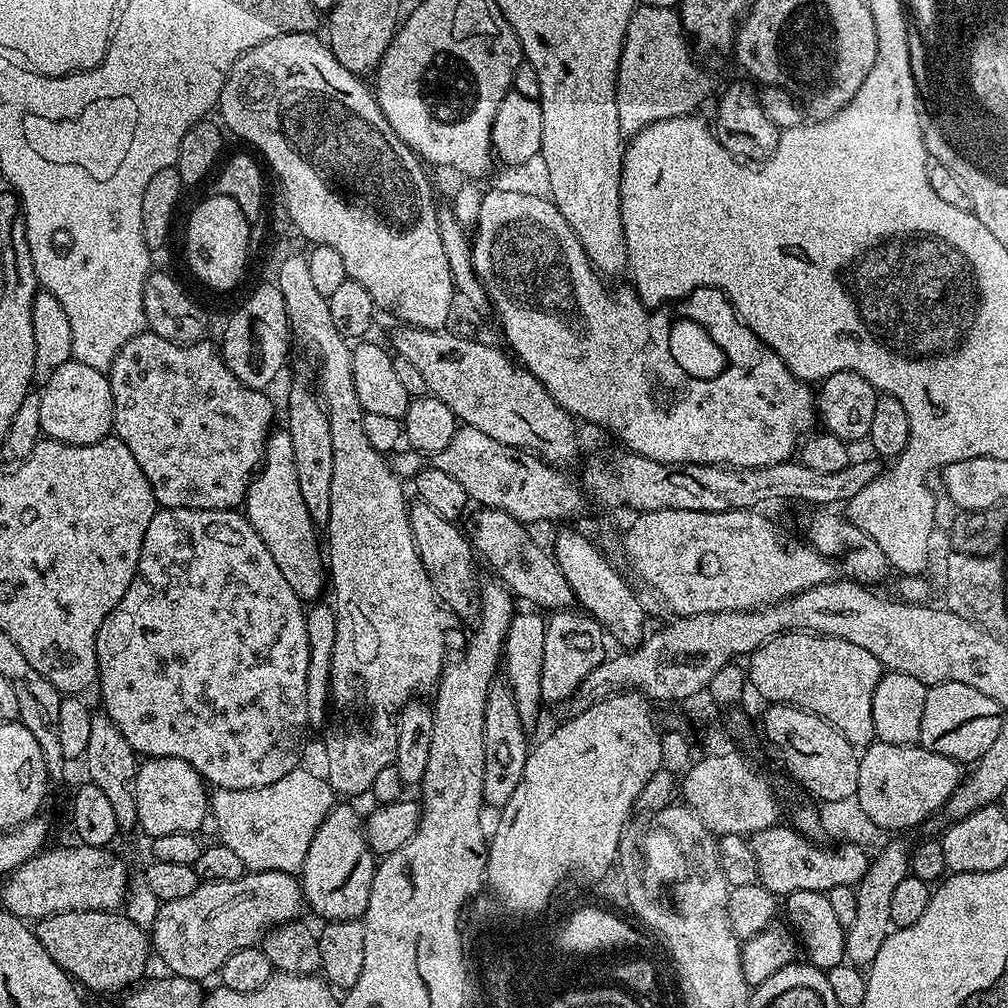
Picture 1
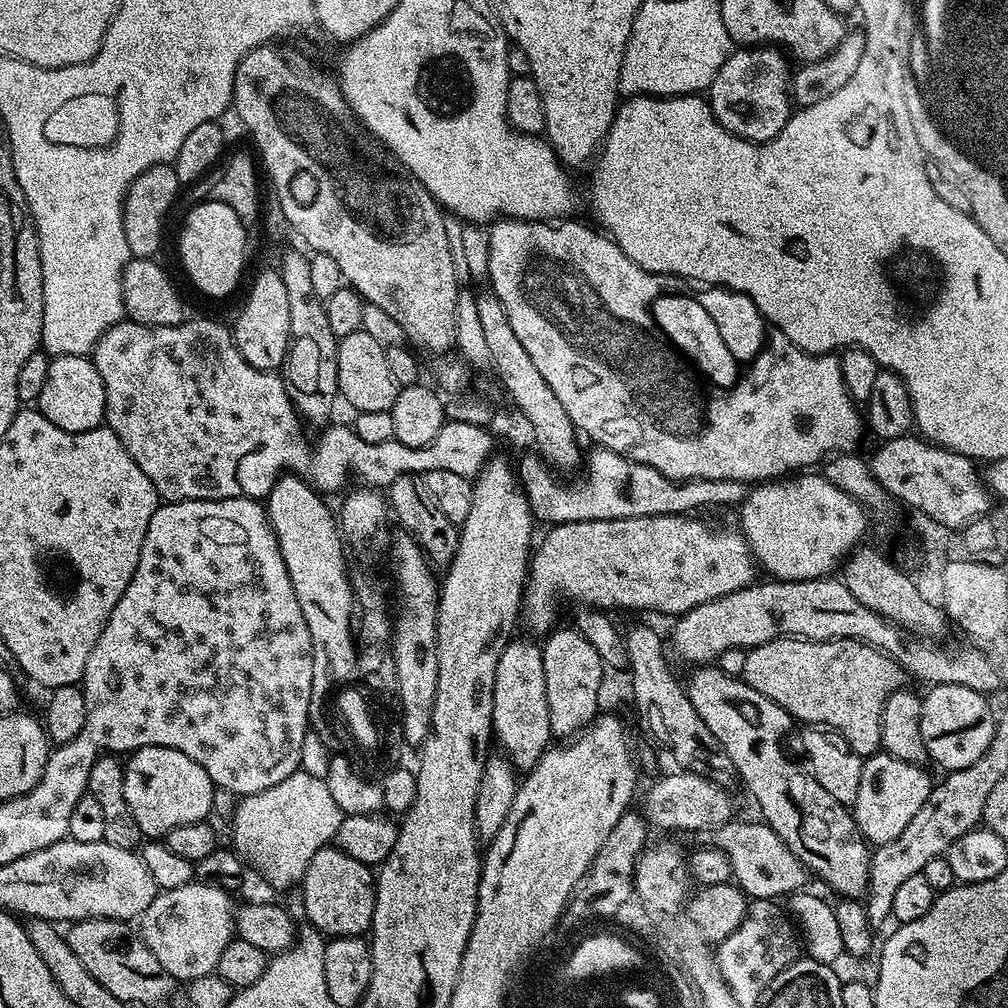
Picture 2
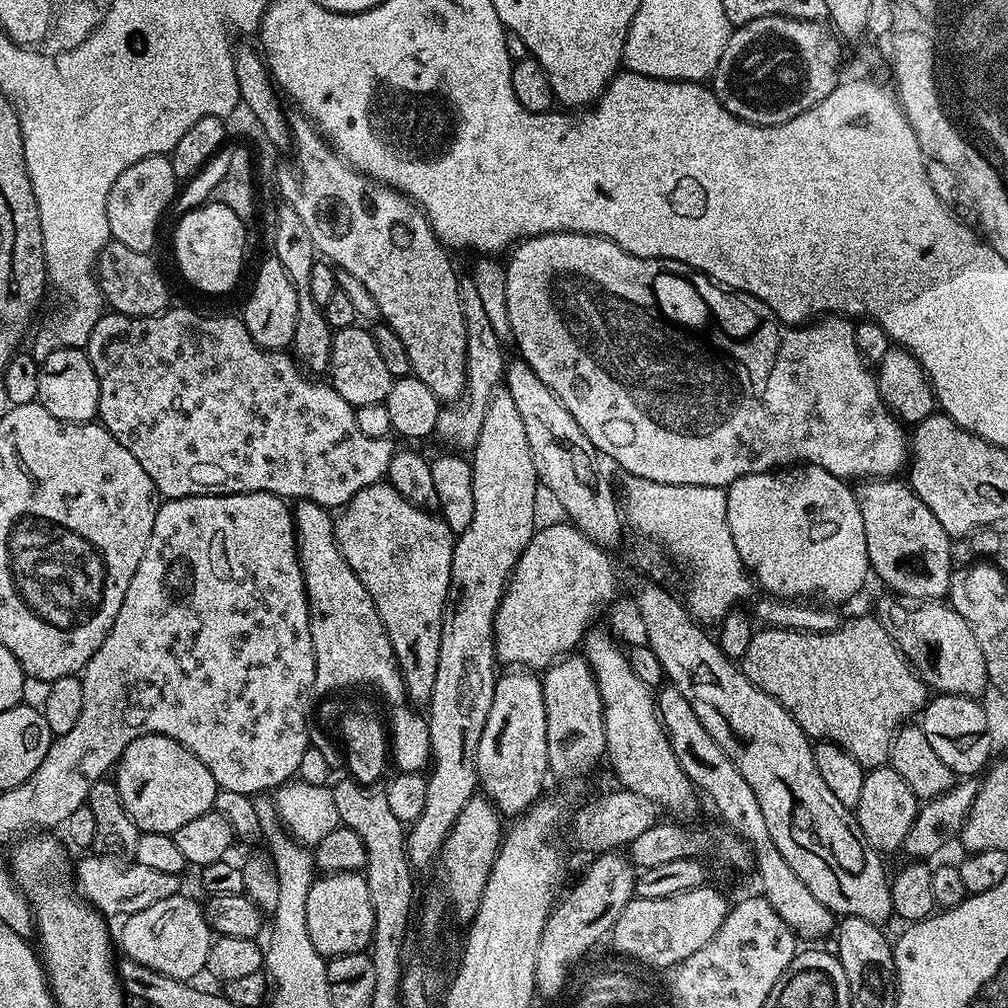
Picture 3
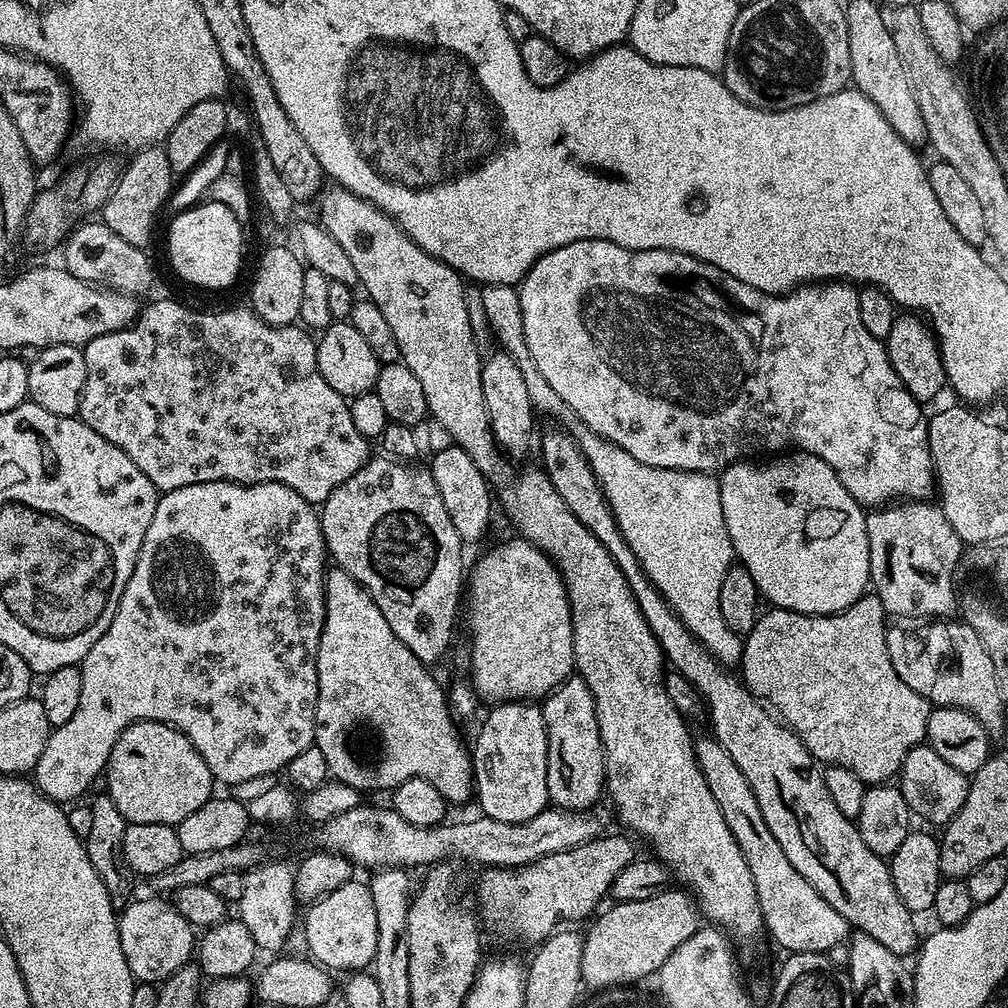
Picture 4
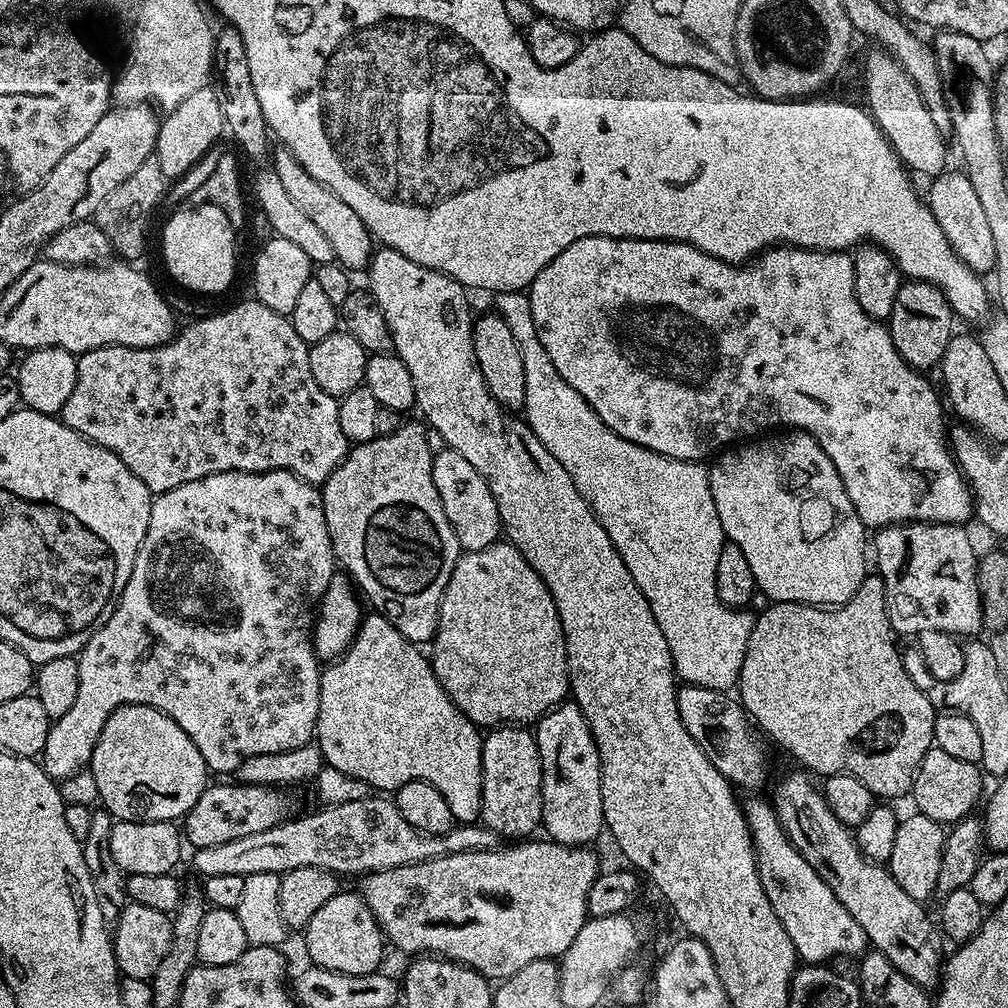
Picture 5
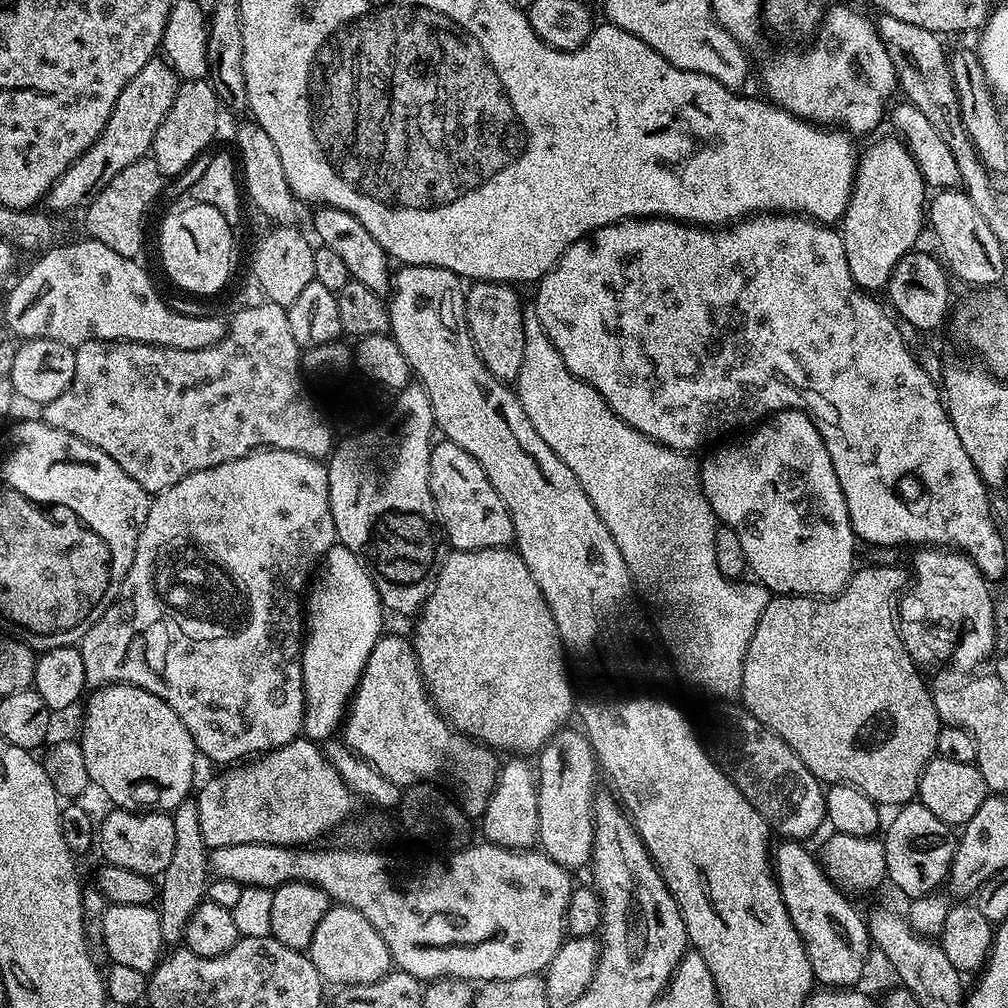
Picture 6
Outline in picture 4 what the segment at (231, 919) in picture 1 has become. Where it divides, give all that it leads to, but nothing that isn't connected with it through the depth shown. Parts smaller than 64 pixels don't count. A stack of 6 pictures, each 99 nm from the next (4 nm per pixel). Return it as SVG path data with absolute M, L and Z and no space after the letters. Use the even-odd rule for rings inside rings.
M164 898L156 899L160 900L133 899L128 902L133 902L133 904L126 905L124 912L122 908L118 919L120 921L122 954L126 954L126 966L130 966L132 975L137 981L159 985L167 976L174 974L174 970L178 970L182 965L189 963L193 959L194 949L198 944L198 936L192 924L186 922L186 918L182 918L182 914L178 914L178 910L172 903Z

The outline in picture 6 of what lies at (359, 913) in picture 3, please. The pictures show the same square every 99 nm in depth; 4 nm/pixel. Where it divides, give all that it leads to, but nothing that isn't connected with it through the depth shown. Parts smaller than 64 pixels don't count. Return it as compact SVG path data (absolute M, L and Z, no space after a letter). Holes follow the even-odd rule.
M343 906L329 907L328 913L318 922L314 938L306 950L312 957L318 974L332 986L378 982L386 973L393 971L392 955L378 930L358 914L358 910Z

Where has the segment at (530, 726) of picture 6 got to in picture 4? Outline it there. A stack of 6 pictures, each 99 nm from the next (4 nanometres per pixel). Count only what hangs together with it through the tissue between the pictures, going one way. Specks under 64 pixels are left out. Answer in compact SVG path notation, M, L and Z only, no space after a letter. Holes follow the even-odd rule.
M515 538L492 548L476 565L471 565L466 580L468 632L472 635L472 676L476 695L488 706L513 702L540 702L562 681L573 675L574 638L568 591L556 563L529 540Z

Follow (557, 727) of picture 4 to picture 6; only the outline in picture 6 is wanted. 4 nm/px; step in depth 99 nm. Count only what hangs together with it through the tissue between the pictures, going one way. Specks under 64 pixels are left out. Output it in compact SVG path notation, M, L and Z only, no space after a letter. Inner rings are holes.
M565 726L554 733L538 753L538 775L536 793L538 794L538 848L545 852L558 866L567 872L579 873L579 868L587 869L592 863L592 846L594 844L594 822L592 821L592 802L598 777L596 751L579 727Z

